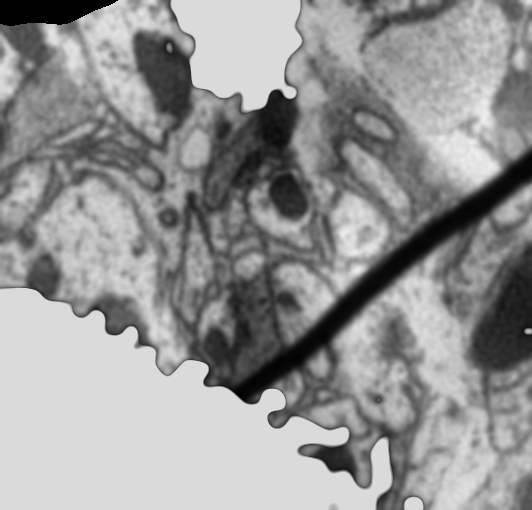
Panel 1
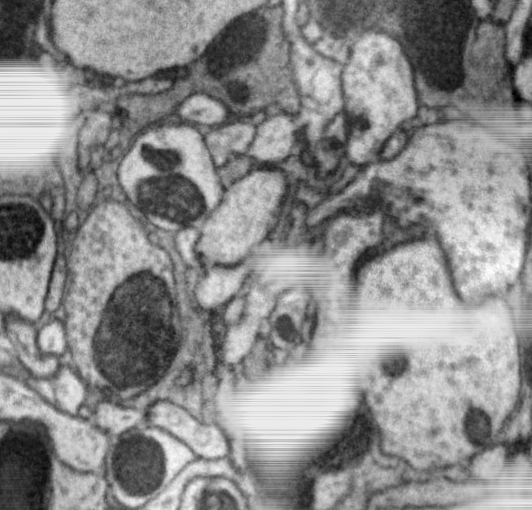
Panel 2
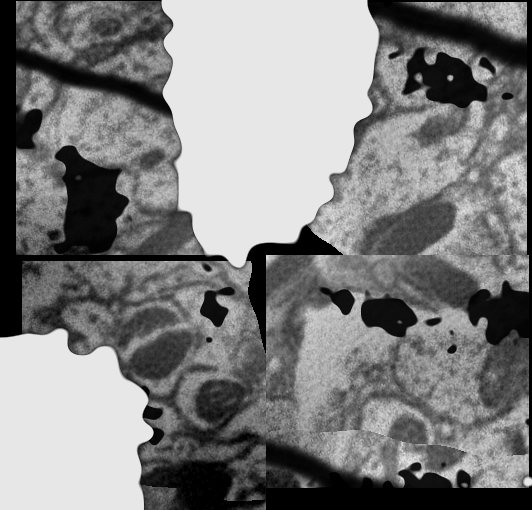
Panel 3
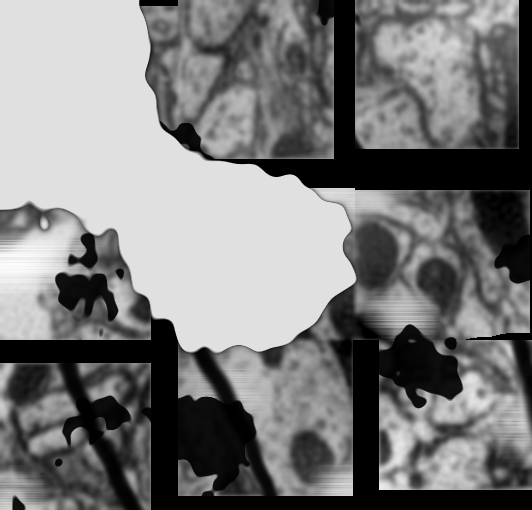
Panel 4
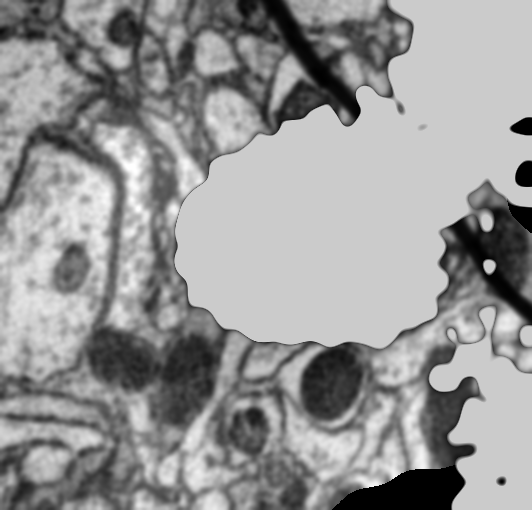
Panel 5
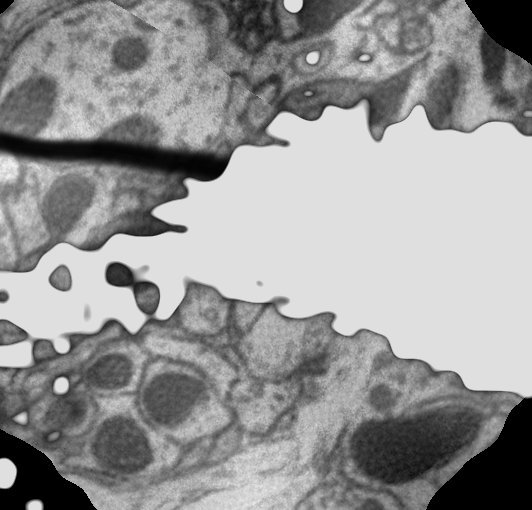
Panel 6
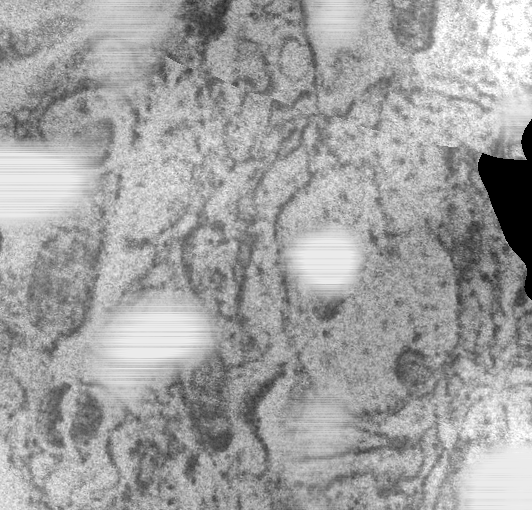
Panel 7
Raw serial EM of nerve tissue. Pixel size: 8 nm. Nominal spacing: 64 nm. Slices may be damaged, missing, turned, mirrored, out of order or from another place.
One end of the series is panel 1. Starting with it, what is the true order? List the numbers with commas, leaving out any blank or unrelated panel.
1, 6, 4, 3, 7, 5, 2

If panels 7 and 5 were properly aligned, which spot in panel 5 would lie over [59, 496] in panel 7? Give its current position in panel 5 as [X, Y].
[343, 461]

